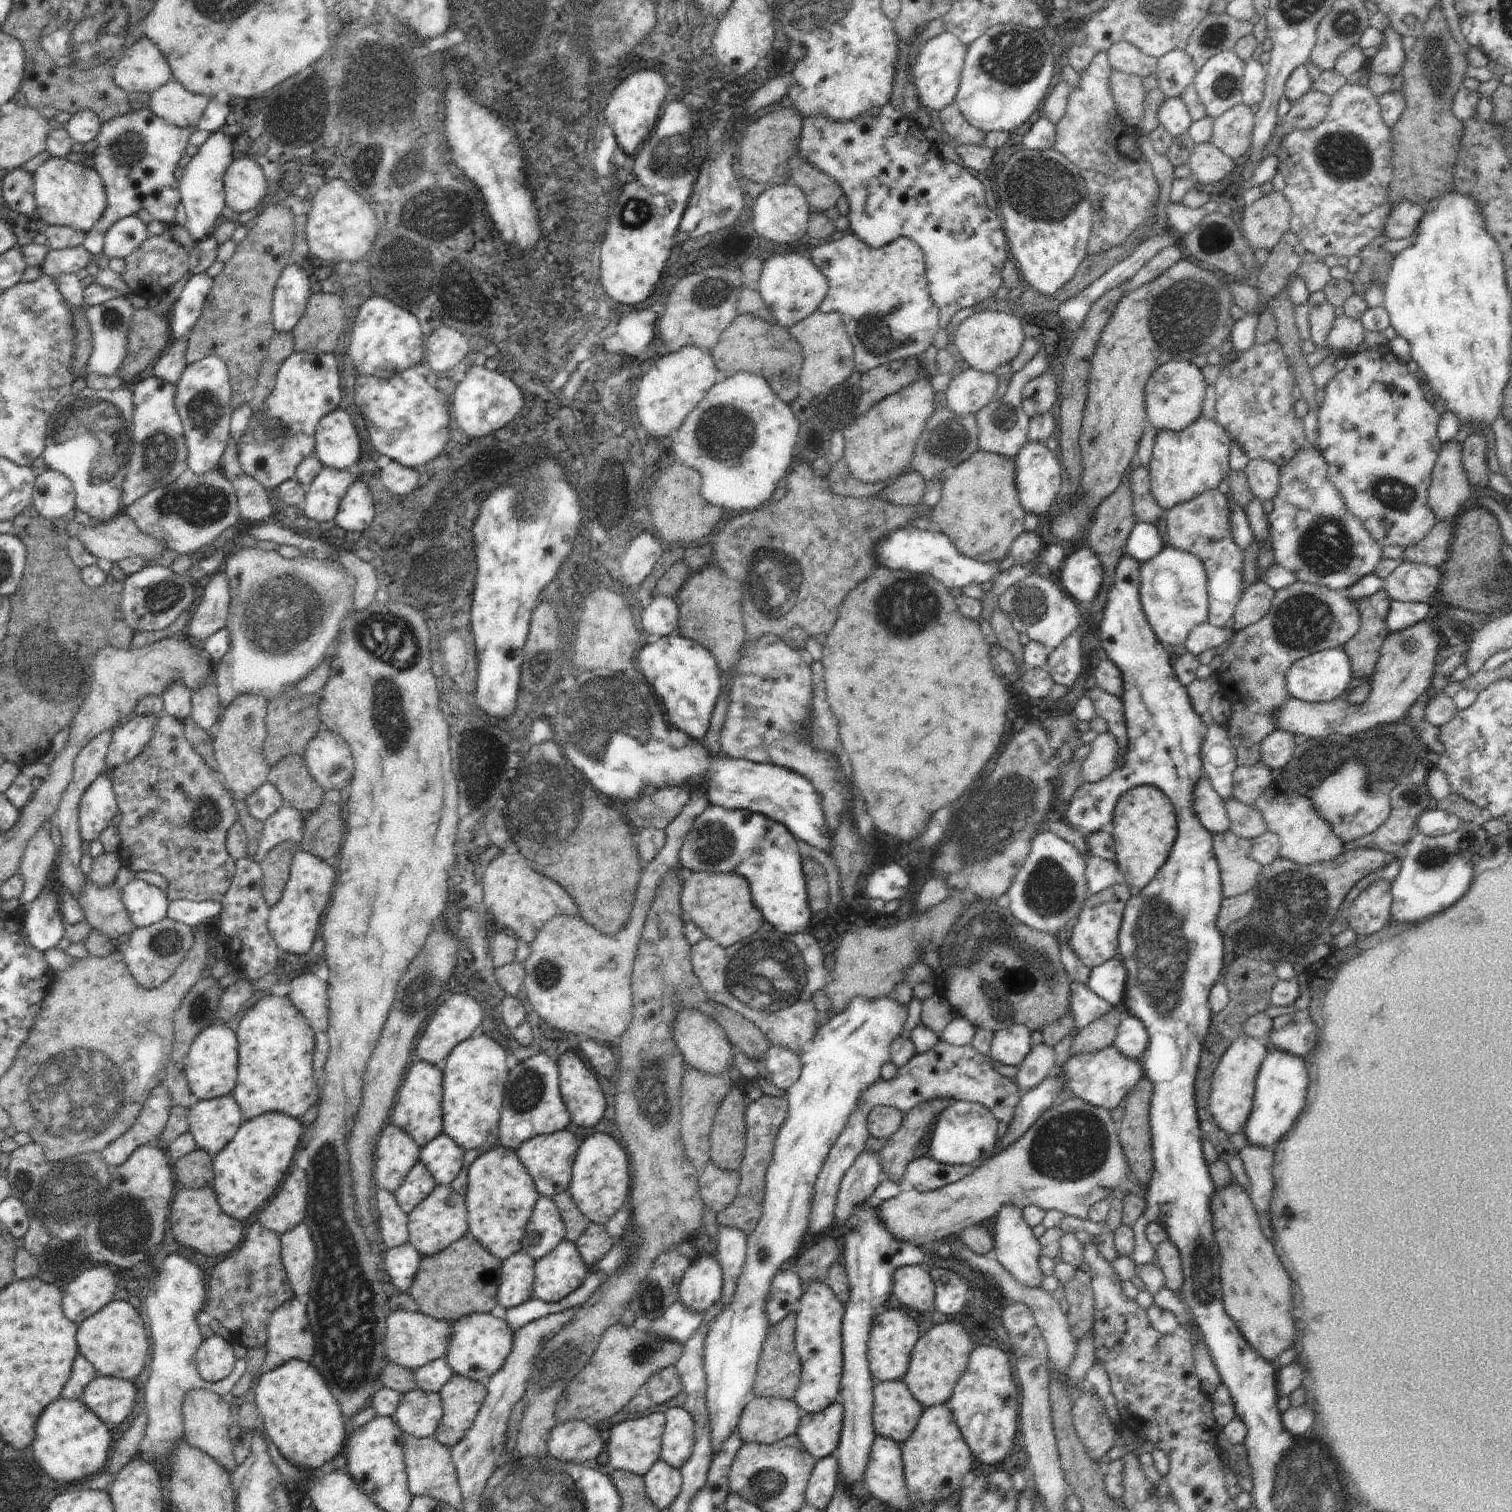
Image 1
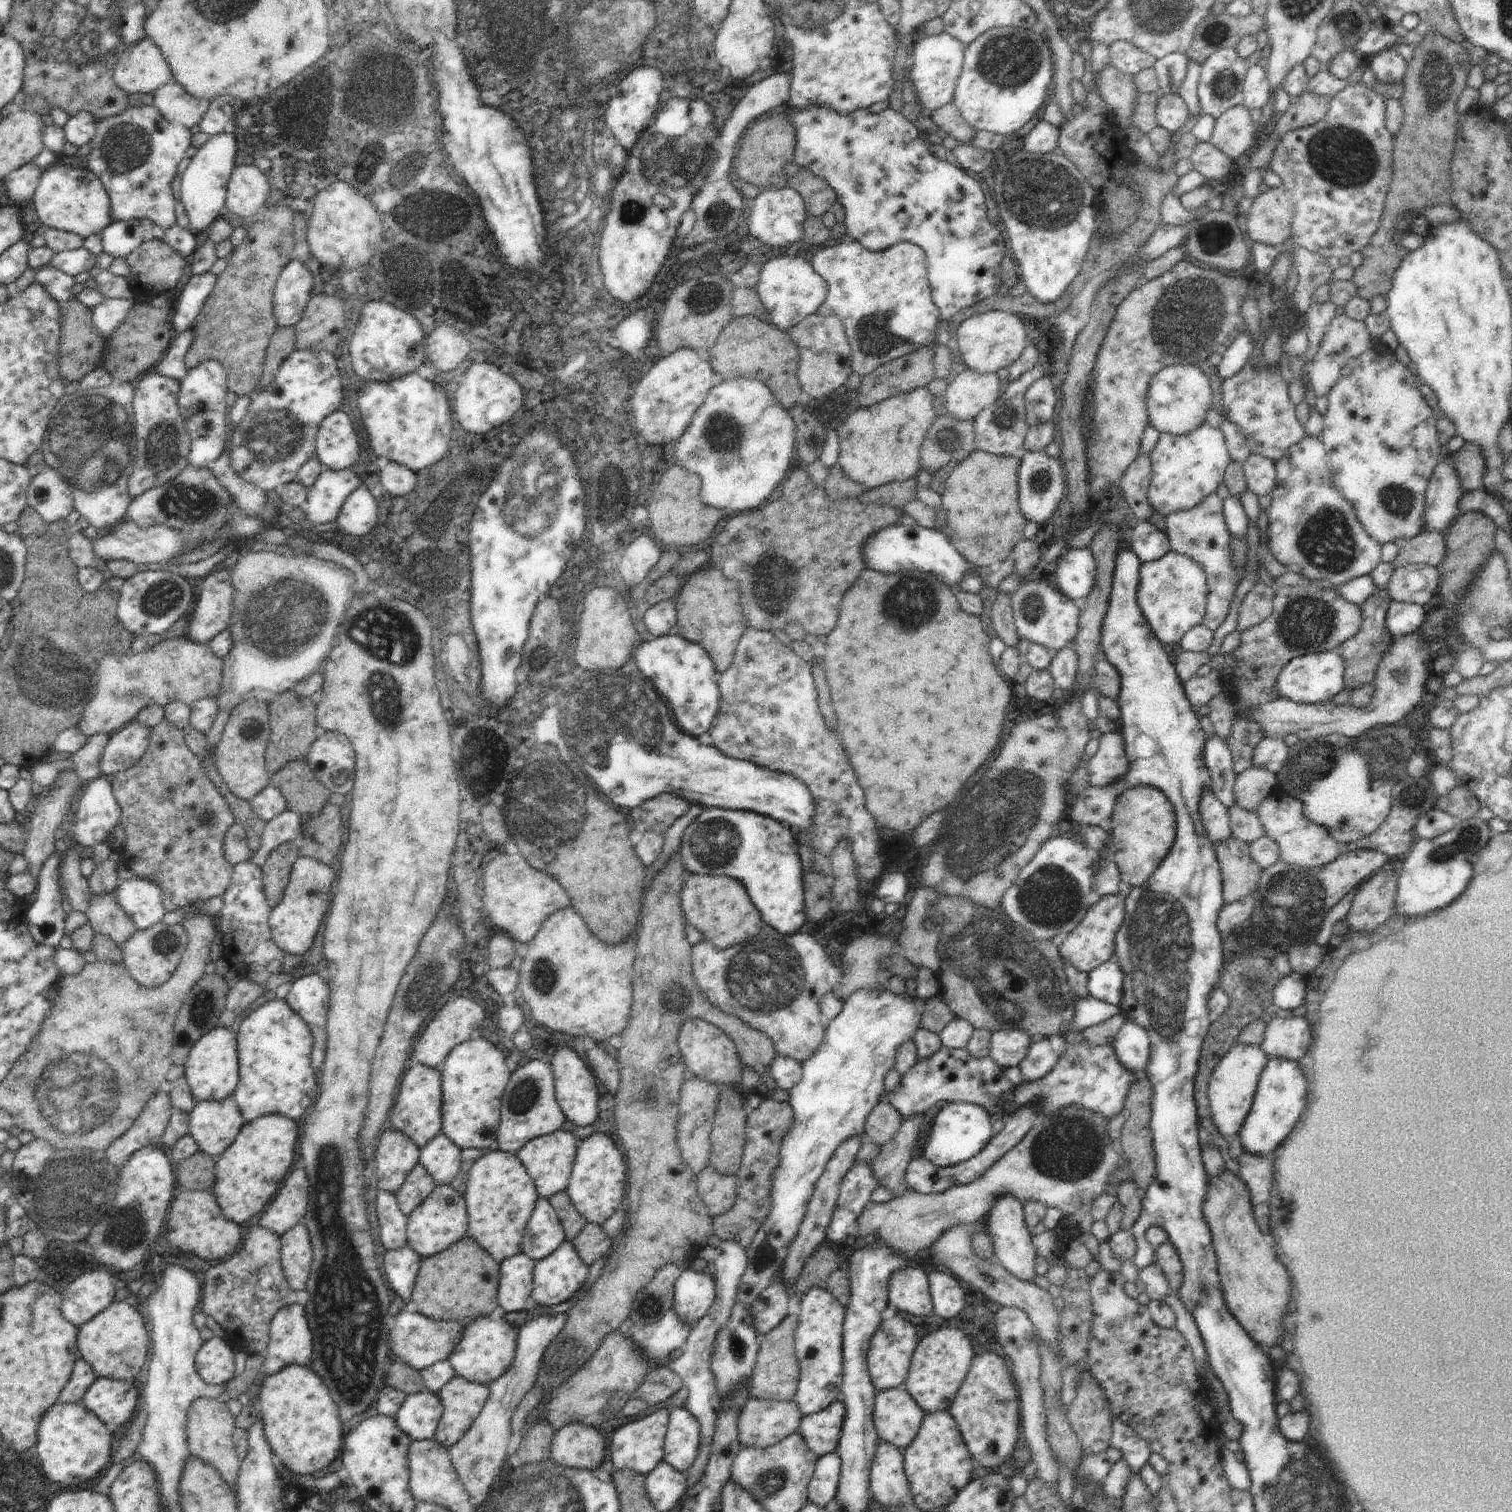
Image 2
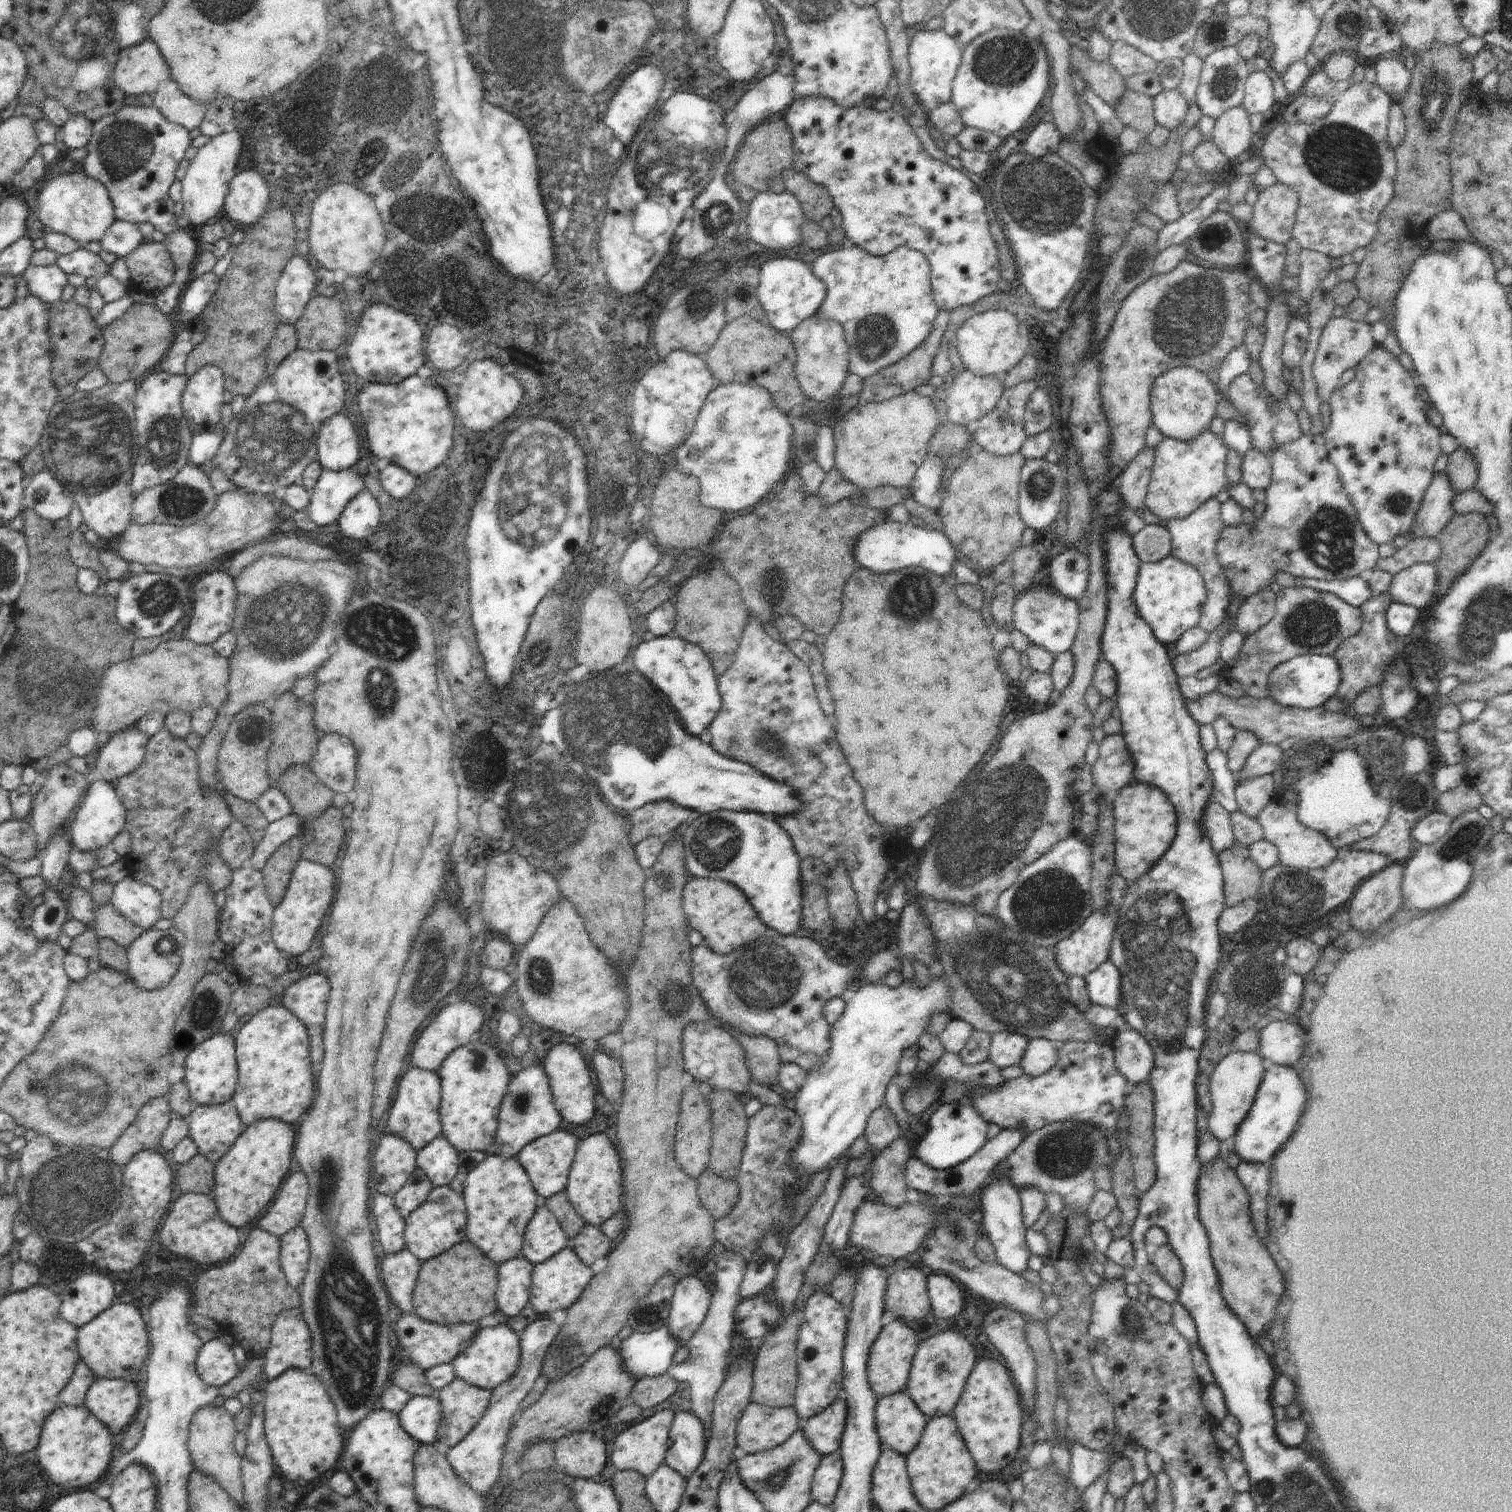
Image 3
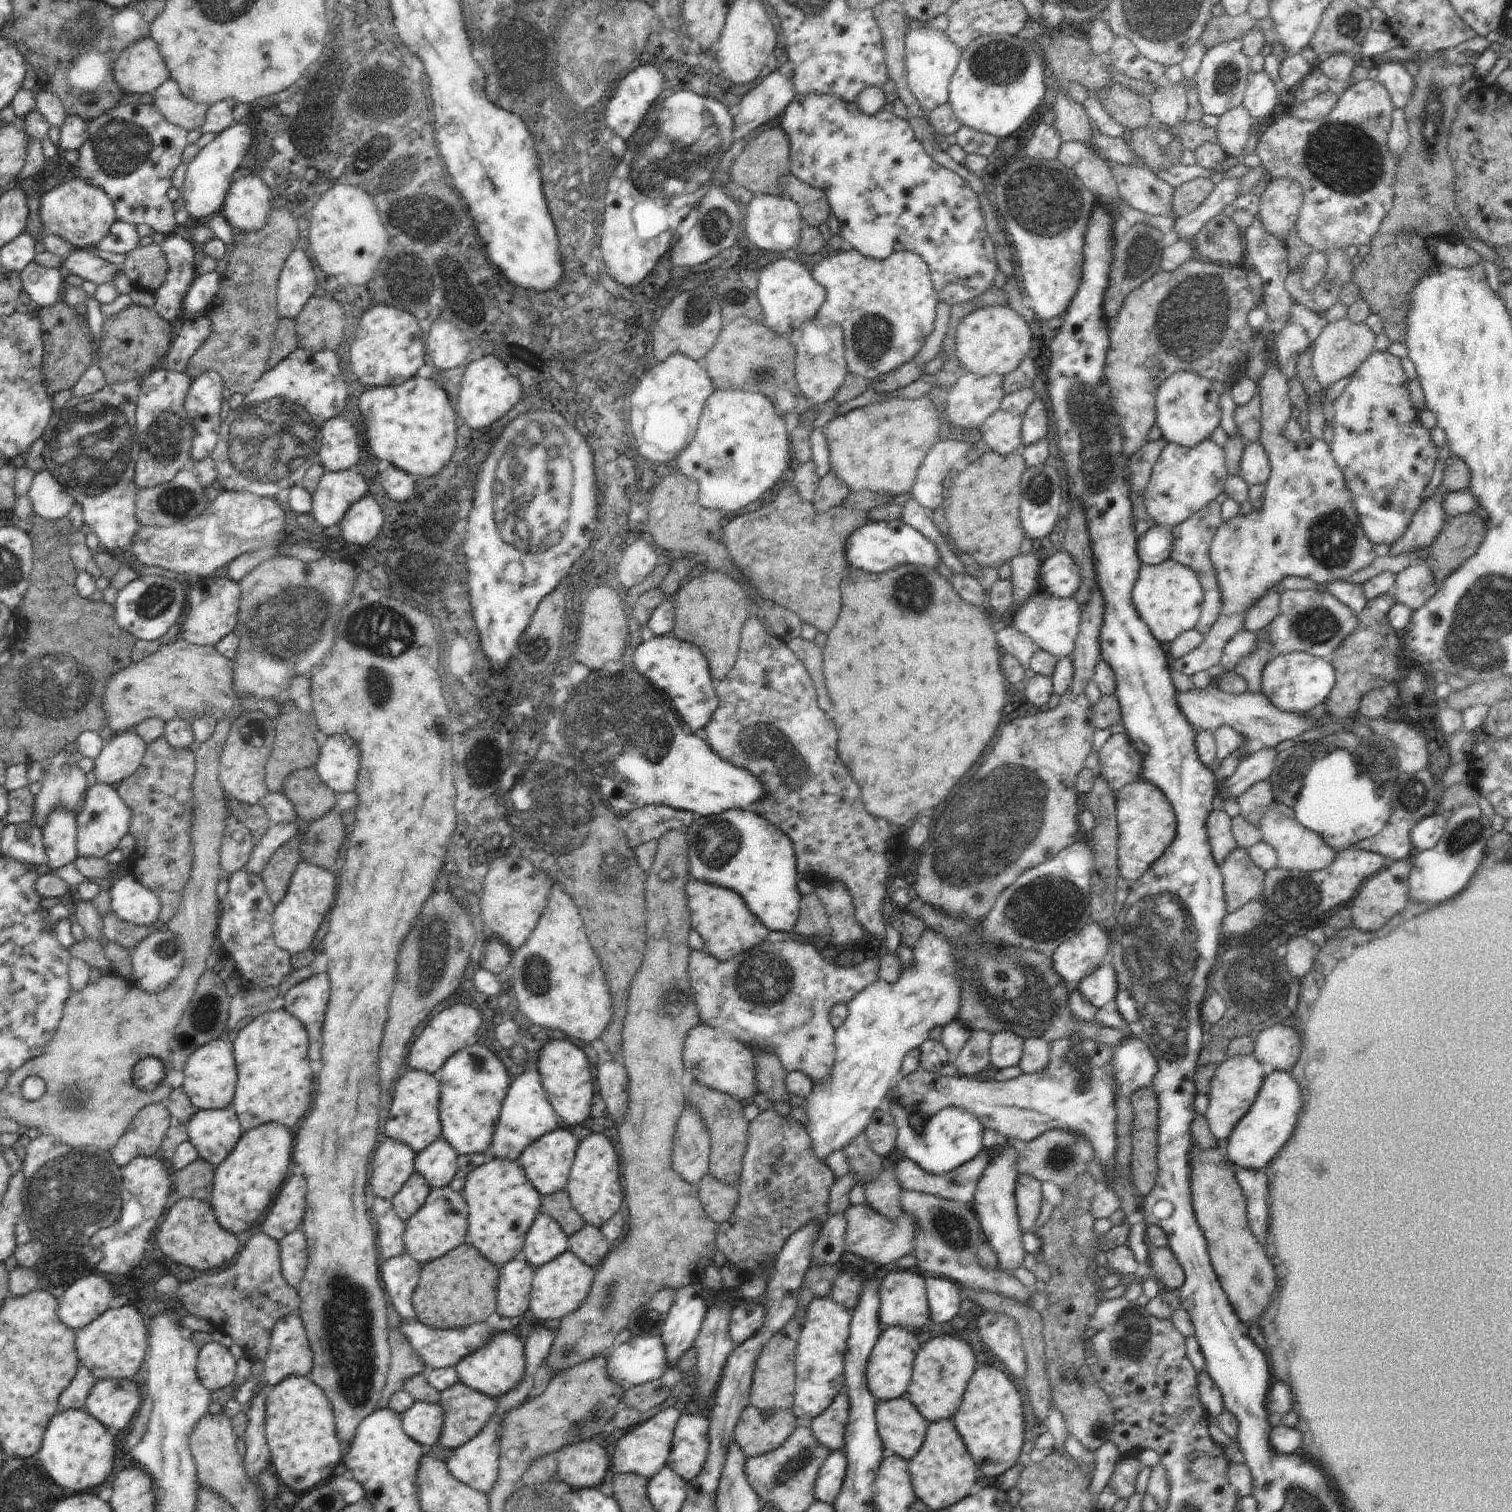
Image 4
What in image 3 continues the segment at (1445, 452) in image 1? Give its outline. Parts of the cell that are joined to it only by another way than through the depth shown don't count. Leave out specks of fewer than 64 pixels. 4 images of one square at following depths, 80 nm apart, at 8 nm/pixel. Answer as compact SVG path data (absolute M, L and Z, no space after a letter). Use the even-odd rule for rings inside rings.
M1446 470L1436 472L1432 482L1425 491L1420 509L1414 518L1414 524L1408 532L1409 538L1436 537L1454 518L1454 500L1456 492L1452 490L1452 484L1448 480Z

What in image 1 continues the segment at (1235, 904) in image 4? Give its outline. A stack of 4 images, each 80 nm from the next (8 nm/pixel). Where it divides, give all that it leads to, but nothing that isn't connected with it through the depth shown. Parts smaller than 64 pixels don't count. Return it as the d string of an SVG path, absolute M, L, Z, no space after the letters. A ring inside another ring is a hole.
M1228 830L1213 836L1213 849L1219 864L1223 898L1252 890L1262 865L1250 855L1252 839L1243 839Z

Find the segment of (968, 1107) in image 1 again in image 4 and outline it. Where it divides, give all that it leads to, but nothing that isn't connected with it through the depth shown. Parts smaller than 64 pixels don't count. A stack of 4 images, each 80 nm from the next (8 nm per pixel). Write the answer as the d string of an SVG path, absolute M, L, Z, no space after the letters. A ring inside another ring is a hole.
M895 1101L892 1104L885 1103L886 1109L892 1112L895 1122L898 1124L896 1148L904 1159L914 1161L927 1173L941 1175L967 1162L970 1162L984 1148L982 1146L982 1134L984 1127L971 1112L959 1108L948 1107L928 1119L925 1128L920 1134L912 1132L908 1124L908 1112L904 1113L902 1106Z

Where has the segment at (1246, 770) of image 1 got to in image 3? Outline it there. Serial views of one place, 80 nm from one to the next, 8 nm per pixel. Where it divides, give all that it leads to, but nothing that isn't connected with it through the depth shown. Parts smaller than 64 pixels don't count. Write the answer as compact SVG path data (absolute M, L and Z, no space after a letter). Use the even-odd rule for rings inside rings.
M1273 774L1256 776L1248 782L1242 782L1235 789L1239 810L1257 820L1262 809L1272 800L1277 791L1278 785L1274 781Z

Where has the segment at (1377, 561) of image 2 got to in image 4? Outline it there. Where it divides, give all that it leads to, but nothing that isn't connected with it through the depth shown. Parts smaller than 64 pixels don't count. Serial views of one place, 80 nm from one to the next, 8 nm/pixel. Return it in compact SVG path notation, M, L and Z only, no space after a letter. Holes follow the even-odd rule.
M1256 218L1242 233L1242 239L1246 254L1244 260L1260 274L1265 291L1263 309L1267 313L1267 368L1257 382L1257 388L1261 392L1262 416L1259 441L1268 455L1271 473L1265 484L1262 506L1246 516L1238 514L1223 521L1214 535L1209 557L1221 590L1221 611L1202 642L1174 662L1173 669L1189 677L1207 671L1221 661L1226 643L1236 633L1244 631L1248 609L1268 591L1274 591L1284 578L1303 576L1321 584L1340 581L1370 566L1377 557L1330 446L1323 438L1291 441L1285 435L1293 406L1288 397L1288 380L1281 372L1274 350L1275 331L1288 324L1293 303L1284 287L1289 272L1285 242L1270 234L1263 227L1263 222Z

